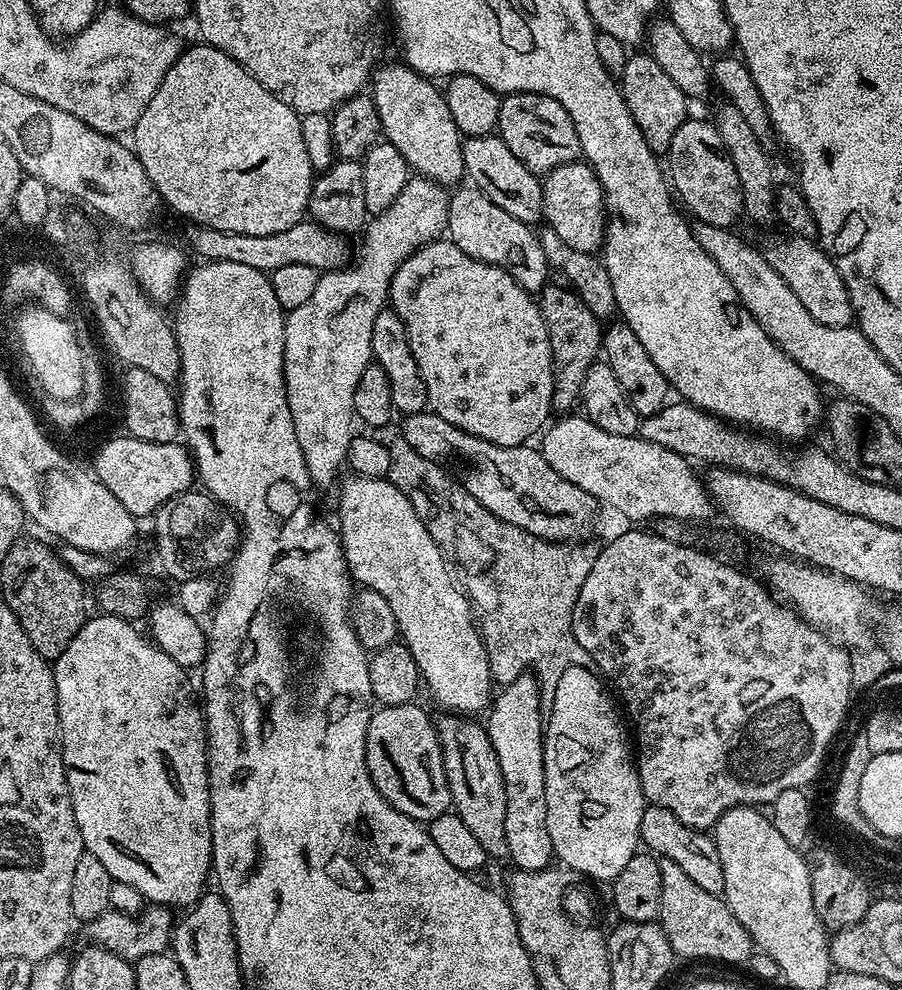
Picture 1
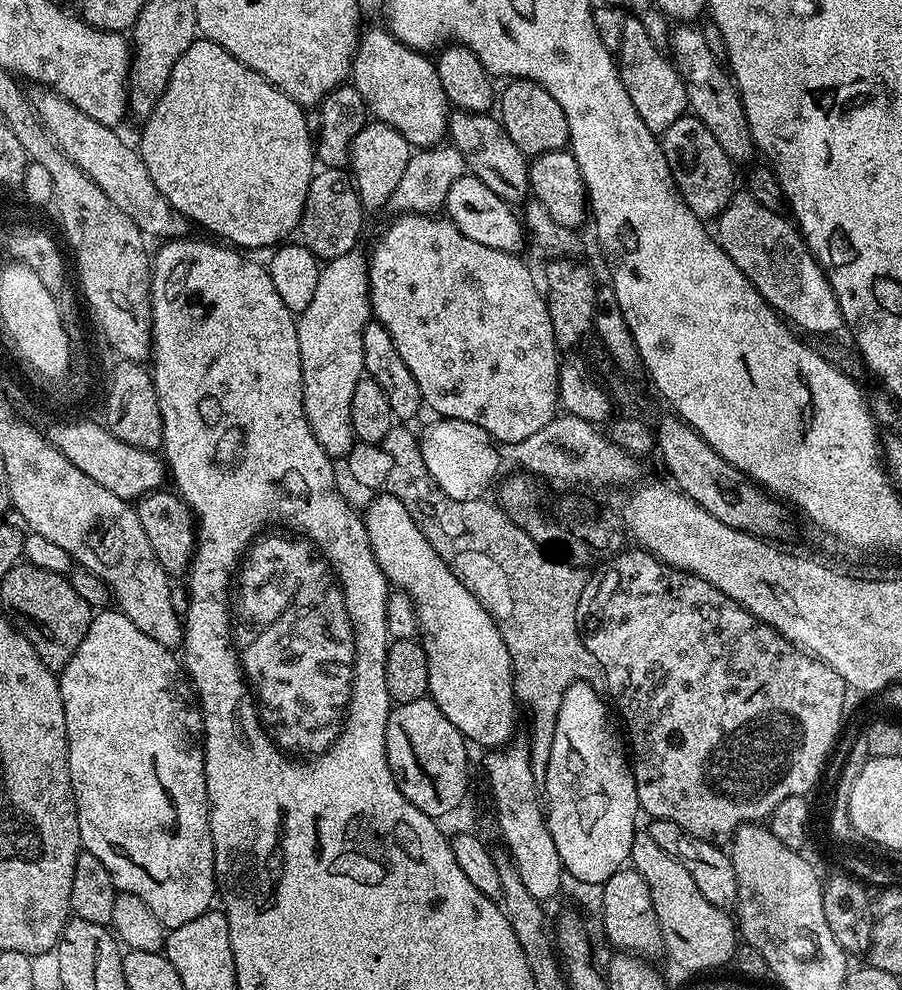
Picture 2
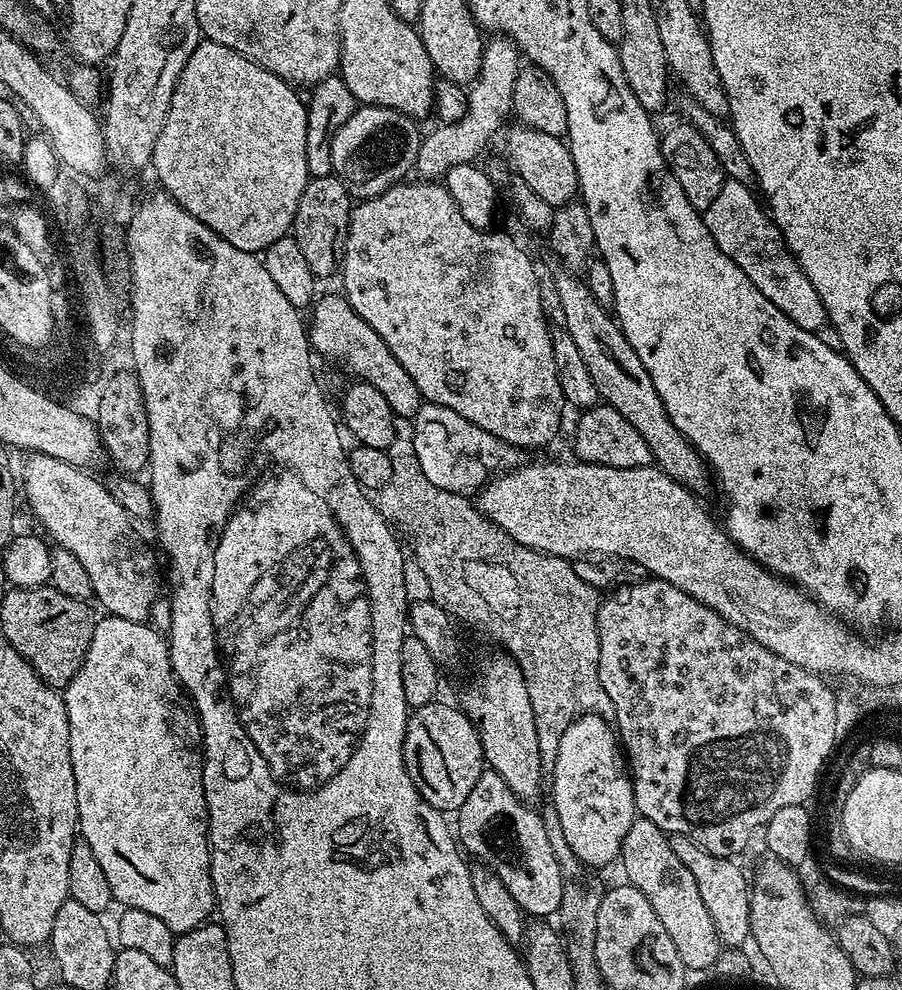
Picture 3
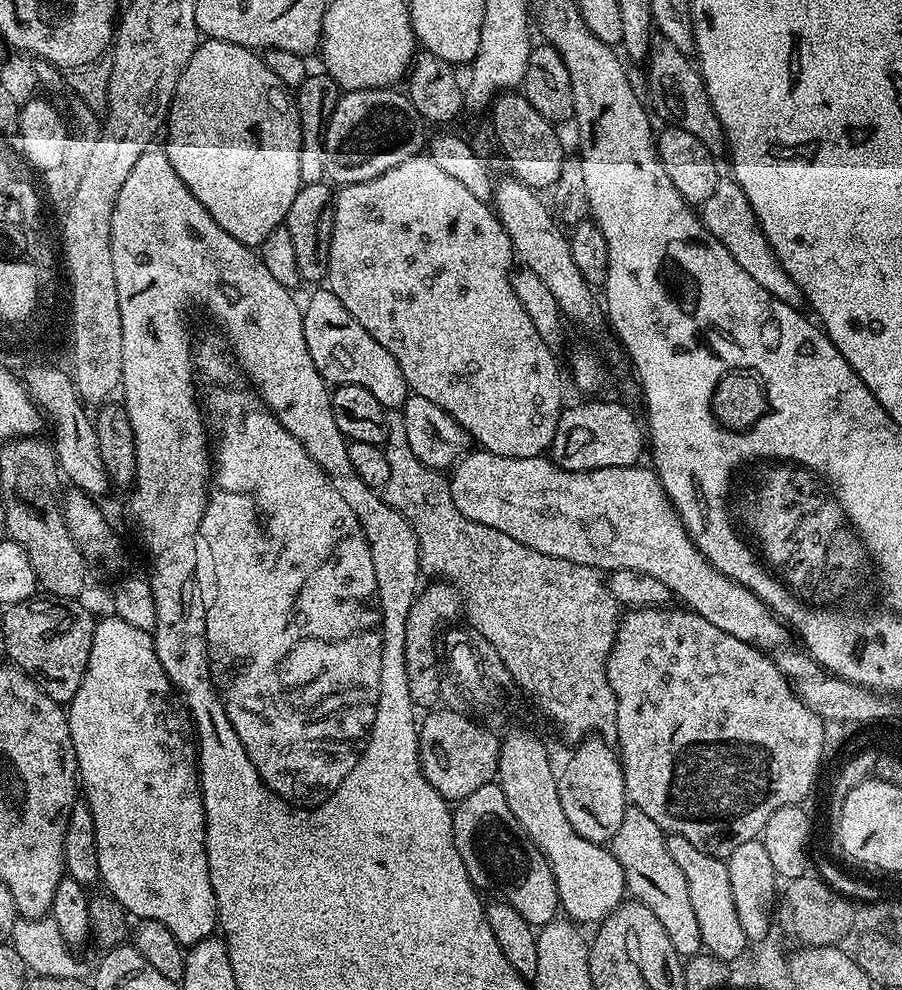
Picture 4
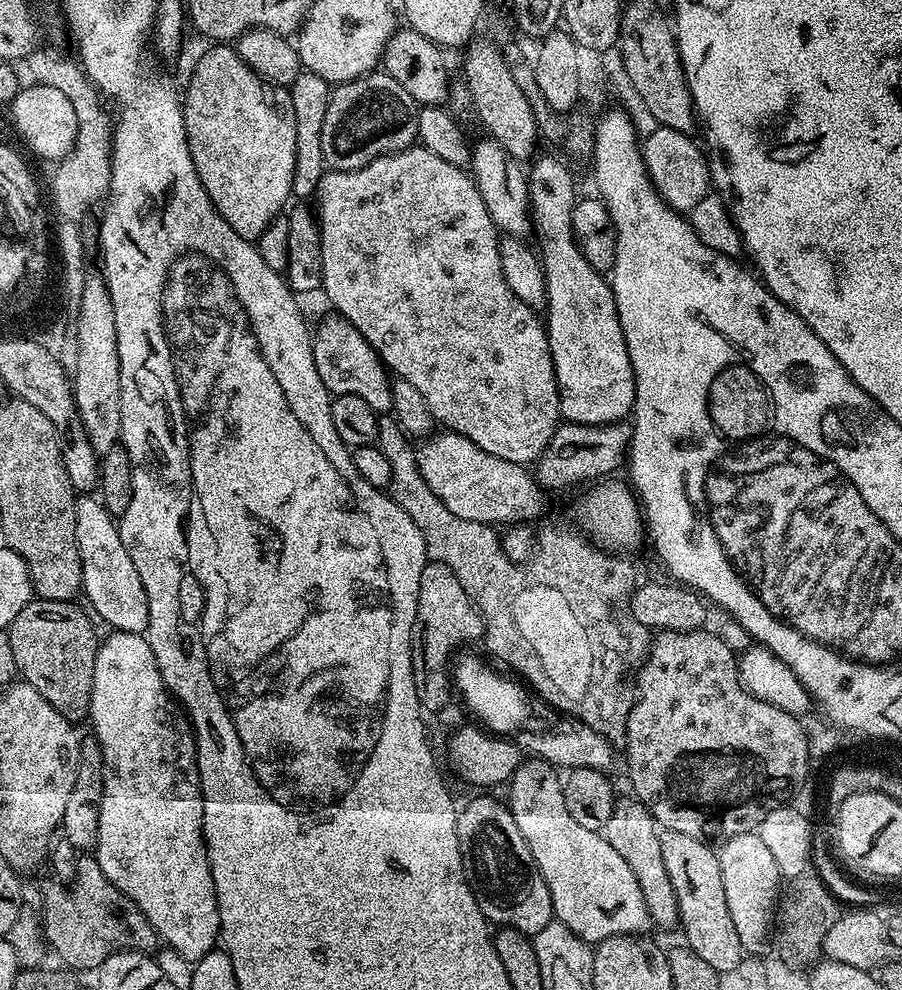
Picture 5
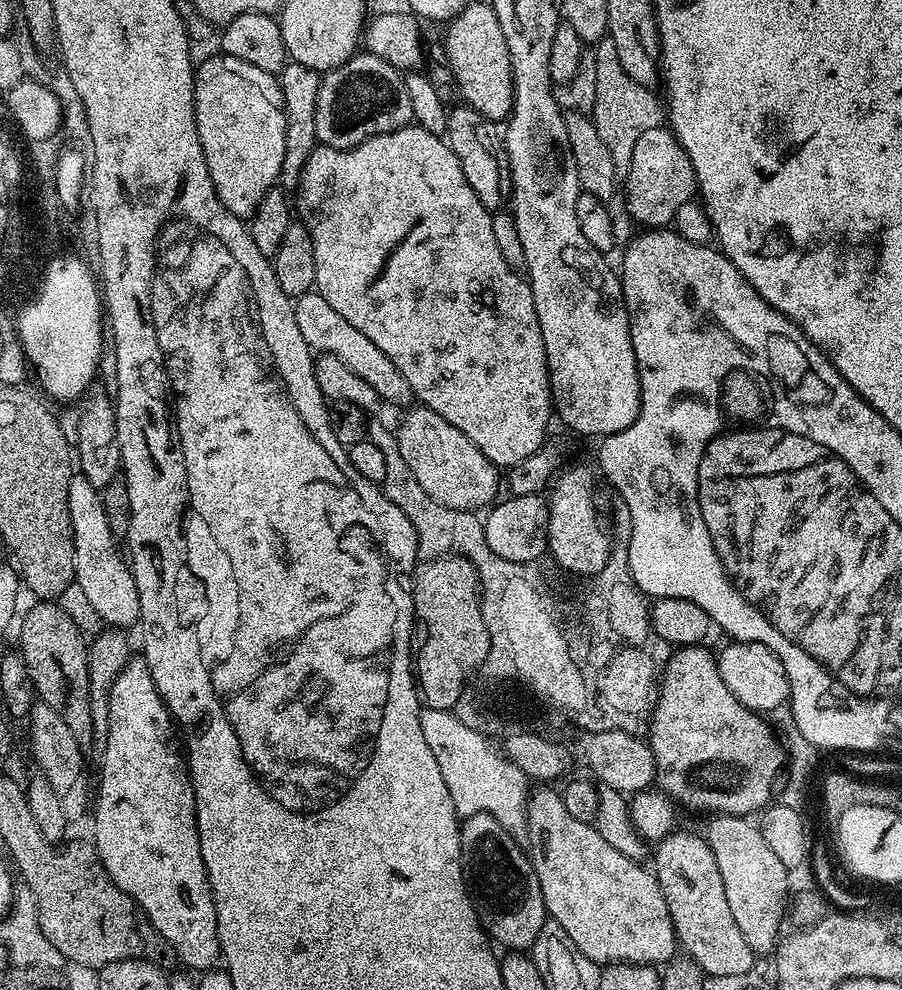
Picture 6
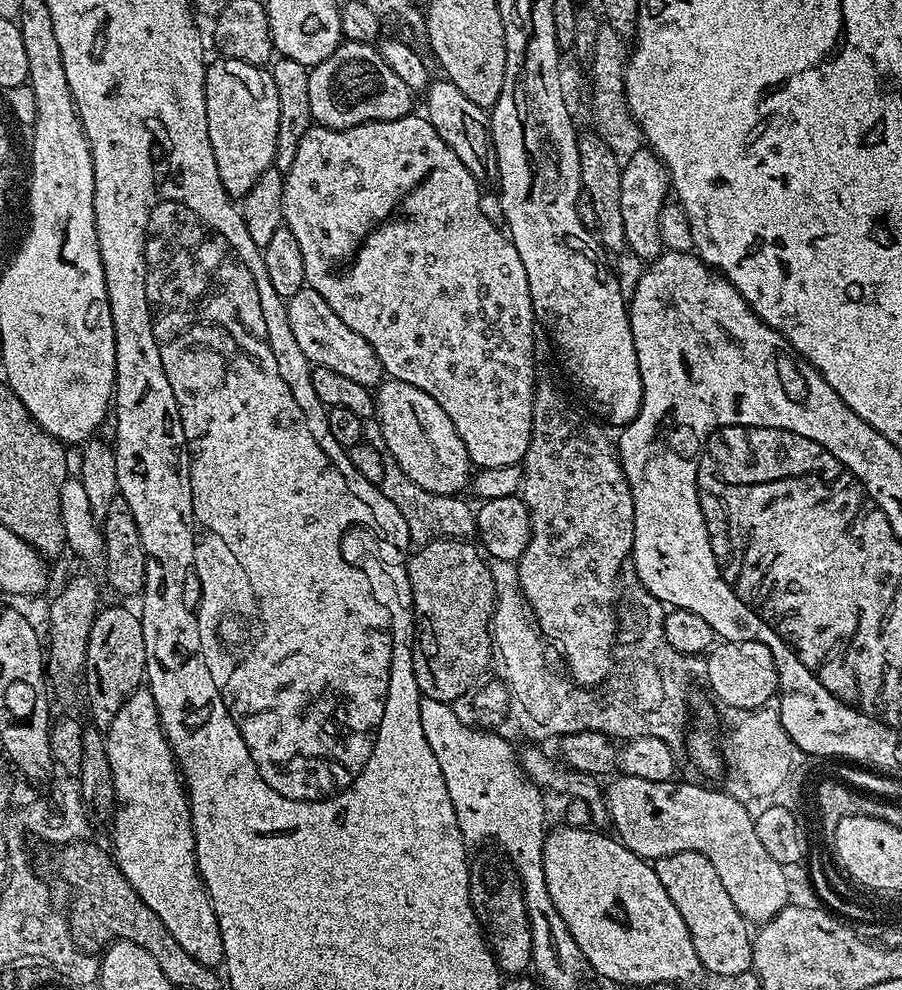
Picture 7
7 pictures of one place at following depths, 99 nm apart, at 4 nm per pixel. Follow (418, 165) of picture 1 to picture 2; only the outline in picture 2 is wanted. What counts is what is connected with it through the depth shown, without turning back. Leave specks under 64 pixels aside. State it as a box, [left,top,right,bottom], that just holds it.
[350,27,450,149]

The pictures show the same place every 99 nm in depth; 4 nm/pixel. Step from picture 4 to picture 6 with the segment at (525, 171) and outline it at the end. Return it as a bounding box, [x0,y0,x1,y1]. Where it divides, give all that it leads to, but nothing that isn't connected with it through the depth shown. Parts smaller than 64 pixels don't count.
[442,2,512,121]

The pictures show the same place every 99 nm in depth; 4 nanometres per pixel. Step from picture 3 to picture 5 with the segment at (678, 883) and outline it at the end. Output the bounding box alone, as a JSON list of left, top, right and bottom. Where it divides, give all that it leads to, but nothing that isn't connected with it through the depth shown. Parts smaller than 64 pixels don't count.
[602,798,680,929]

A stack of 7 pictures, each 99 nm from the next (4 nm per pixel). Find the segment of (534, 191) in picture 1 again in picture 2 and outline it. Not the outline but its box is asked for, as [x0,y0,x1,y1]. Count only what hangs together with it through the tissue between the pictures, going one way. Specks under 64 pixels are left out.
[447,111,529,206]

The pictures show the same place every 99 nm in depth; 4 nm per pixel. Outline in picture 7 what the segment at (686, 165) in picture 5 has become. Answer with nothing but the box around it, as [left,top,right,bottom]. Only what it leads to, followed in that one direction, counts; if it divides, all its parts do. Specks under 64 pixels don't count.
[621,146,670,262]

